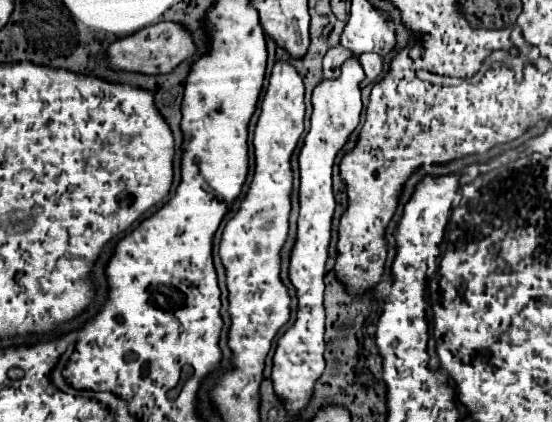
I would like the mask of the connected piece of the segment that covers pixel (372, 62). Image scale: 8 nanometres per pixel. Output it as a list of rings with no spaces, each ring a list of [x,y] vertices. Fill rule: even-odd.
[[[362,54],[358,60],[360,60],[360,64],[364,68],[364,74],[366,74],[366,80],[360,82],[360,88],[364,88],[364,86],[368,86],[370,82],[374,82],[380,76],[382,58],[378,54]]]

